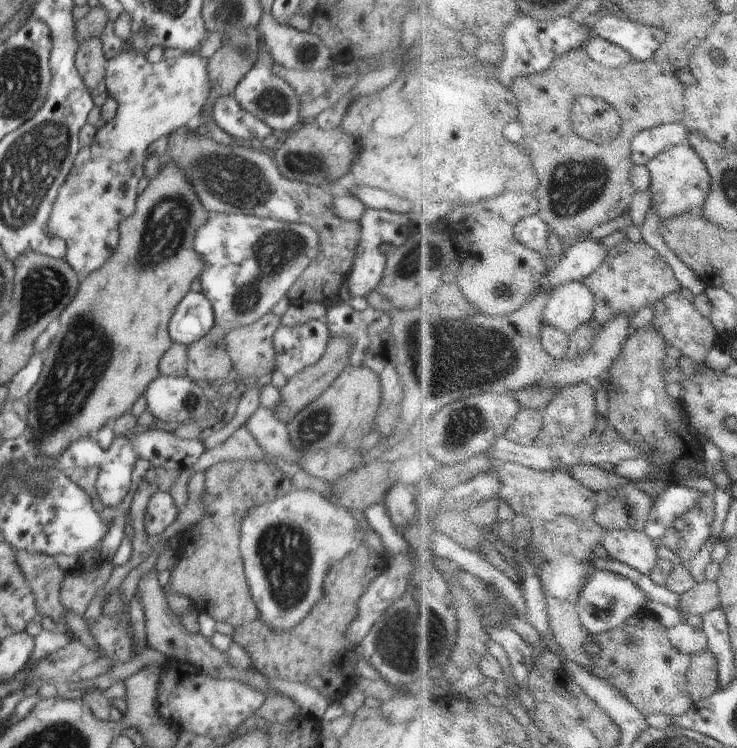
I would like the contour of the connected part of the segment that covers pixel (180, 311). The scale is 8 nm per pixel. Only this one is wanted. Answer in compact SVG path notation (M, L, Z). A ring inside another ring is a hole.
M187 292L170 319L168 332L174 343L188 346L204 338L215 325L215 314L210 300L202 293Z

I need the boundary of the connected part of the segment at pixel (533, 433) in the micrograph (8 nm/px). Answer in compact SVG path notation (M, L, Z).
M523 409L507 433L507 439L520 445L535 445L544 430L544 413Z

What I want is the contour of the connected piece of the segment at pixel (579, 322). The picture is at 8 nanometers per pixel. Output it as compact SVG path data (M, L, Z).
M584 281L567 283L553 292L543 315L543 327L574 335L595 318L596 296Z

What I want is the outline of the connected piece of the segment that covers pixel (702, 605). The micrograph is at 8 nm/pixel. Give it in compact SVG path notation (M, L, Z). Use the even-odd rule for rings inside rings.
M717 581L698 583L688 594L681 596L680 611L692 616L704 616L721 606L720 593Z

